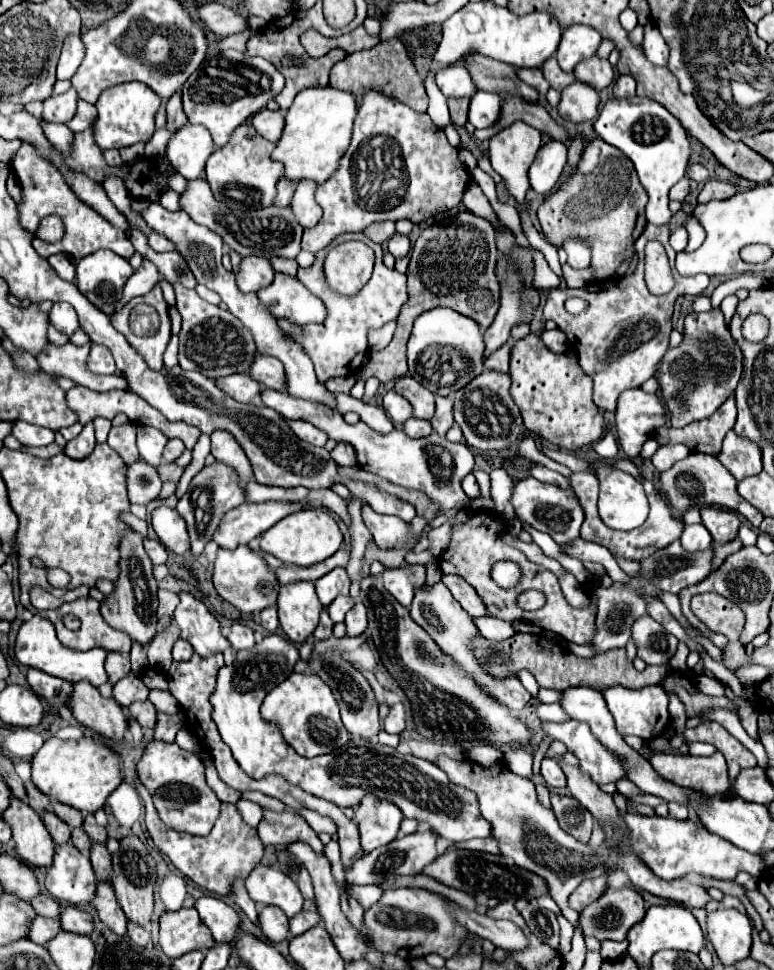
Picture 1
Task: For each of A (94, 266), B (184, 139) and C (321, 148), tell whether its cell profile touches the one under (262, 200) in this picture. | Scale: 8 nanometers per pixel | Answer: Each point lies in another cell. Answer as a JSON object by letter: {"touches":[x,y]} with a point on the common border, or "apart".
{"A":"apart","B":{"touches":[206,162]},"C":{"touches":[276,160]}}

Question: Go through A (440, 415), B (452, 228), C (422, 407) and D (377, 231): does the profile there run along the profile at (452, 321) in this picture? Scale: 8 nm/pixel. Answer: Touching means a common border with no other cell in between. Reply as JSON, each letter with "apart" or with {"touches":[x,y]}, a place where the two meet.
{"A":{"touches":[444,395]},"B":{"touches":[428,310]},"C":{"touches":[423,385]},"D":"apart"}

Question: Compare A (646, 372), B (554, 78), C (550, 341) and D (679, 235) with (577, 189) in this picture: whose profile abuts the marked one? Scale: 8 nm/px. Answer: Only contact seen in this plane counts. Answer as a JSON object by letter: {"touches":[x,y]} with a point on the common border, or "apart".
{"A":{"touches":[640,234]},"B":"apart","C":"apart","D":"apart"}

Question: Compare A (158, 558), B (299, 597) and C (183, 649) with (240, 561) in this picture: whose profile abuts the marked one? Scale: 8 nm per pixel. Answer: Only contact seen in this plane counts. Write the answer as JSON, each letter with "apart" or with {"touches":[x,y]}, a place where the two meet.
{"A":"apart","B":{"touches":[277,595]},"C":"apart"}

